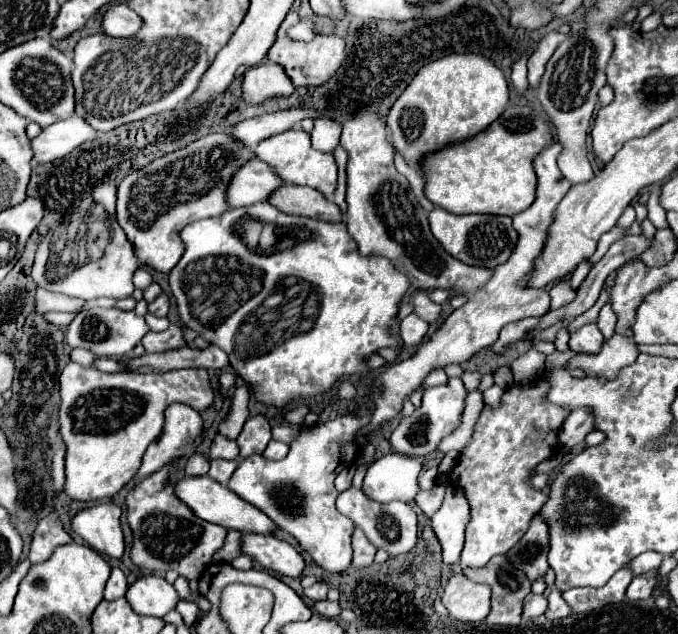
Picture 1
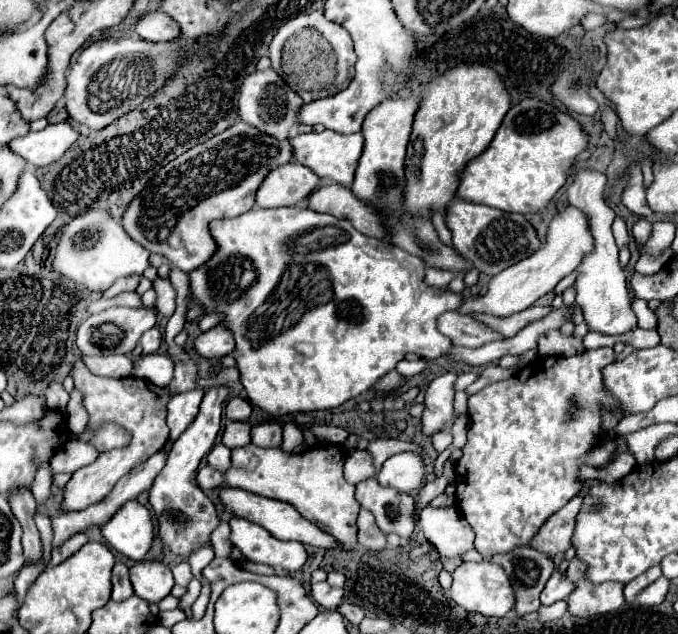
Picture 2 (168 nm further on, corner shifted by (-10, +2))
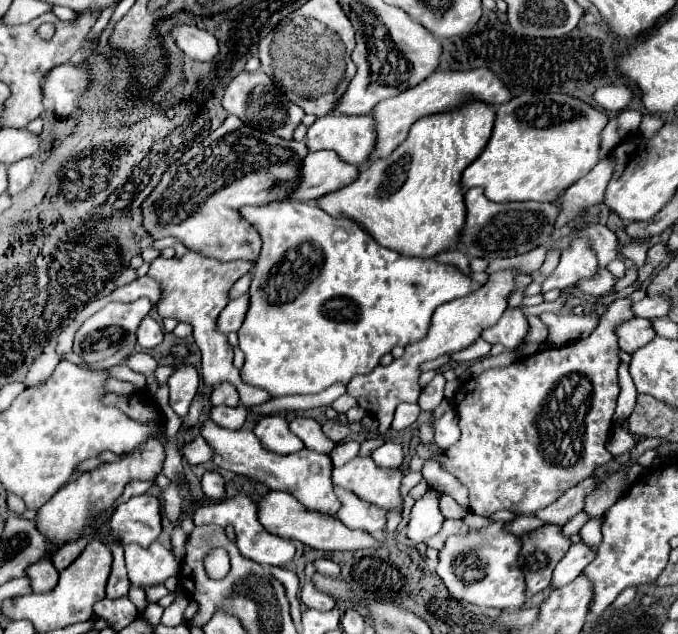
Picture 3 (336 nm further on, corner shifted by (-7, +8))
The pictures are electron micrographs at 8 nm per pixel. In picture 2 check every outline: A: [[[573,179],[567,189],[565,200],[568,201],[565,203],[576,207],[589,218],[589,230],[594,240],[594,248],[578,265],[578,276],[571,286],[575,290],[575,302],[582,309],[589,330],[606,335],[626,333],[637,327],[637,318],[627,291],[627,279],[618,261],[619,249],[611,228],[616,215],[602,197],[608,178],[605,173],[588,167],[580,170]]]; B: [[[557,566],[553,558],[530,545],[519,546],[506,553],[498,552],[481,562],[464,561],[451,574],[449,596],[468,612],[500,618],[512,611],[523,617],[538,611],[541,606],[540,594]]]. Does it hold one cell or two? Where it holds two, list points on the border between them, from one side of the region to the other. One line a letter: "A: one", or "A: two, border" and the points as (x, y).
A: one
B: two, border (489, 559), (496, 562), (502, 568), (509, 580), (515, 599), (512, 610)

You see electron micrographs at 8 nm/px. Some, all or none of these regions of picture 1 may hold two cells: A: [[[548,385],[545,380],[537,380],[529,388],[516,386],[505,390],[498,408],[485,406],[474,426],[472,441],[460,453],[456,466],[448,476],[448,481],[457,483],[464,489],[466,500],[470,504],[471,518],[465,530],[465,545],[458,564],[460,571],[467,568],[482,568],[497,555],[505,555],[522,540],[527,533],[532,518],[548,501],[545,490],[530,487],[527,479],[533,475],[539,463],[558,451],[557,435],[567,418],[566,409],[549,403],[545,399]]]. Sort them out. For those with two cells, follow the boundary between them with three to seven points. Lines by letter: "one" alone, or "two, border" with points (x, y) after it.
A: one

